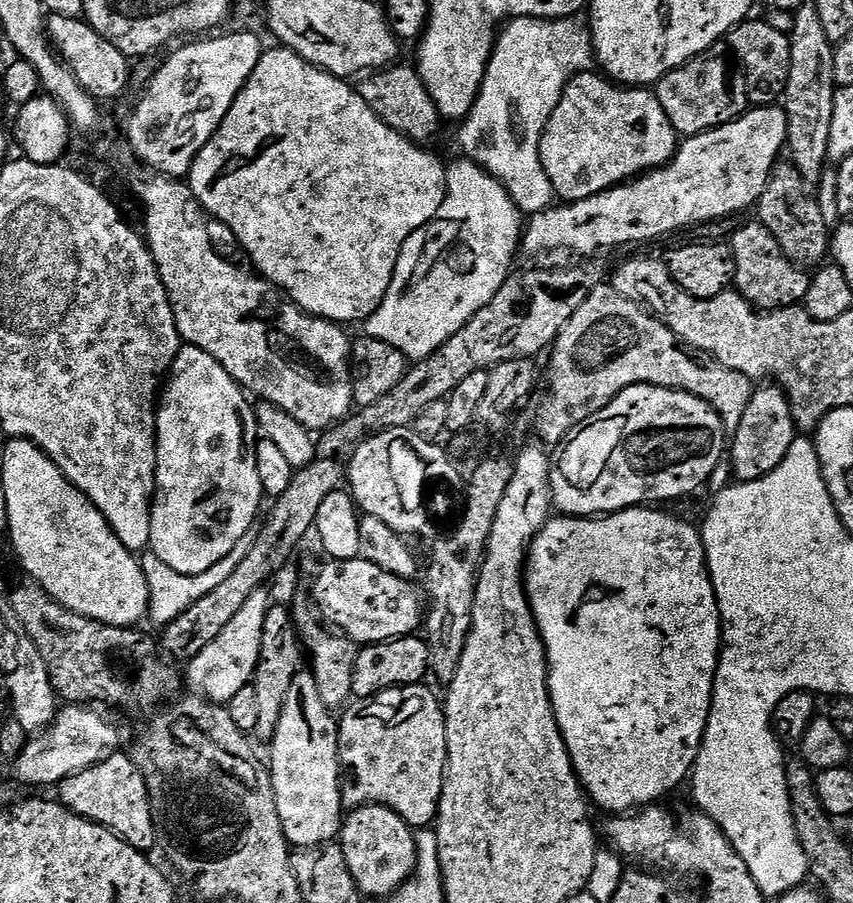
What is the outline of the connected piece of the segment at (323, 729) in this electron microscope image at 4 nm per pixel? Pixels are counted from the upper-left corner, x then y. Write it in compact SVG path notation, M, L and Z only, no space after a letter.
M301 670L290 682L270 748L274 802L289 845L297 849L333 843L346 815L340 801L340 730L337 717L318 698L318 686L314 686L311 671Z

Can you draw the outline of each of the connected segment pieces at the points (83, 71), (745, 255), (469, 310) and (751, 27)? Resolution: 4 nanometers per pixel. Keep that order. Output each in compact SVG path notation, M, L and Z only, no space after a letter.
M49 15L46 31L58 53L64 67L71 70L74 78L85 88L97 102L116 100L130 86L130 60L111 42L106 42L98 30L94 30L88 21L78 16Z
M759 222L741 223L730 237L730 247L736 255L735 291L747 298L753 309L775 310L799 305L812 289L811 275L801 265L786 258L774 234Z
M459 159L454 161L453 164L447 165L448 189L446 190L446 198L440 207L440 215L426 226L419 228L414 234L410 234L410 238L406 238L406 246L402 246L402 254L398 254L398 266L392 275L390 290L386 290L386 298L380 303L378 310L374 310L374 314L369 316L366 321L367 335L394 346L412 362L424 360L430 354L434 354L434 350L438 350L438 346L442 346L454 334L458 334L458 330L462 330L462 326L466 326L466 322L470 322L470 318L474 318L474 314L478 314L478 310L482 310L482 306L486 306L486 302L490 302L490 298L494 298L494 294L498 294L498 290L507 282L510 273L513 271L512 259L516 256L516 248L518 252L522 244L522 220L520 224L522 213L510 198L510 194L485 168L478 167L470 159Z
M749 18L728 33L726 44L732 47L731 55L734 57L739 71L743 72L746 78L749 105L775 105L783 97L786 82L790 78L790 46L792 42L789 33L774 30L774 26L770 26L767 19Z

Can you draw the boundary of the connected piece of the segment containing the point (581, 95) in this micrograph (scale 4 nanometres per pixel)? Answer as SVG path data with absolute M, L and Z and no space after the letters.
M590 71L578 73L566 86L542 134L540 157L546 170L546 178L550 178L553 193L561 201L571 202L585 200L645 172L650 172L653 168L664 167L675 156L677 147L676 127L672 125L670 118L666 118L666 110L662 110L662 102L658 102L655 91L625 90L611 79Z

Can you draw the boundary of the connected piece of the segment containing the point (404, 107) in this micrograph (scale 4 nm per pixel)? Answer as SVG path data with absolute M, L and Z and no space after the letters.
M397 62L365 75L360 82L358 91L366 106L370 106L370 110L374 110L374 114L378 114L378 118L382 118L382 122L395 132L401 132L421 146L427 145L427 140L439 134L442 117L434 98L430 98L430 90L426 90L423 75L417 69L415 72L410 65Z

